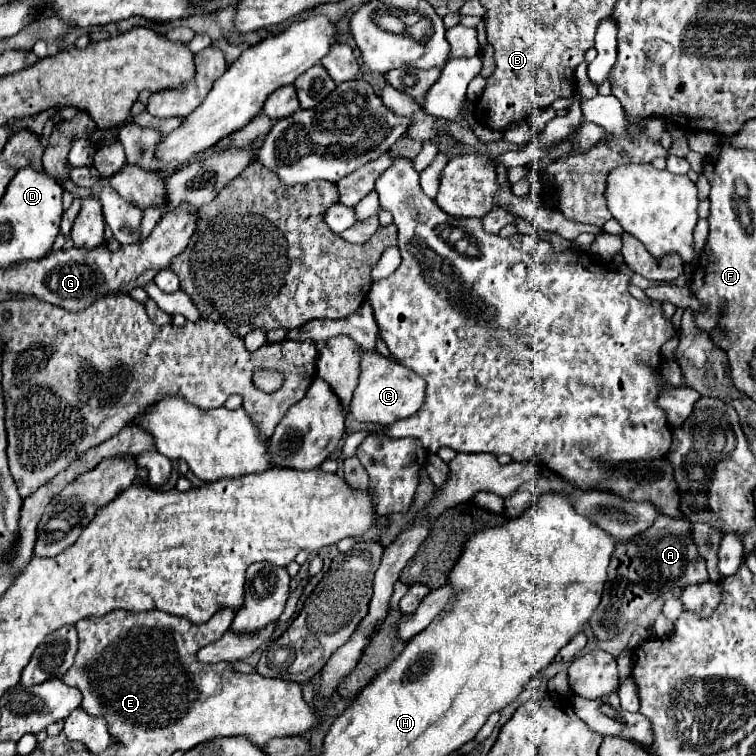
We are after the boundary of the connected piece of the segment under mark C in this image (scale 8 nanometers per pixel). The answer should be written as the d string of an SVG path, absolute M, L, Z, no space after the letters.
M363 353L361 359L361 375L359 385L353 393L349 411L357 421L363 423L377 423L377 425L393 425L405 417L415 415L423 401L425 401L425 387L427 383L415 371L379 355L379 353Z

